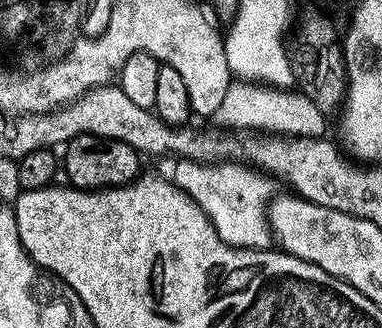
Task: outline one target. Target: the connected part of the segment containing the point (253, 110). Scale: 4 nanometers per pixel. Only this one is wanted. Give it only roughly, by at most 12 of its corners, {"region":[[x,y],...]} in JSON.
{"region":[[235,79],[213,121],[227,131],[319,139],[304,93]]}

